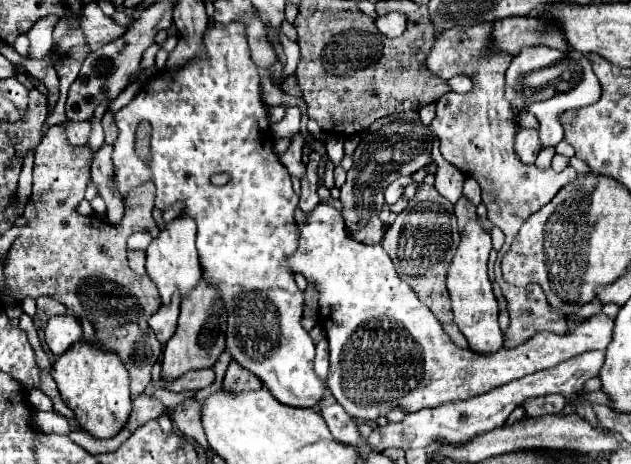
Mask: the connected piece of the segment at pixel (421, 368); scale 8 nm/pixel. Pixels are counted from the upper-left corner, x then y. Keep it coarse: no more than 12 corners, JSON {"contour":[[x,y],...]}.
{"contour":[[296,210],[328,388],[352,418],[470,400],[606,350],[596,314],[462,350],[382,246]]}

